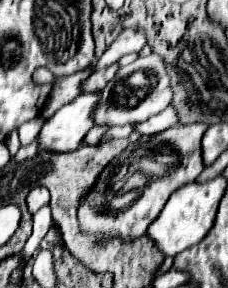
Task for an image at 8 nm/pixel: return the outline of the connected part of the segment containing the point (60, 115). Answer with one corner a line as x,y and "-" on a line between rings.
81,93
77,99
67,103
67,107
61,107
53,117
49,117
37,135
39,153
75,151
93,127
91,111
97,101
97,93

